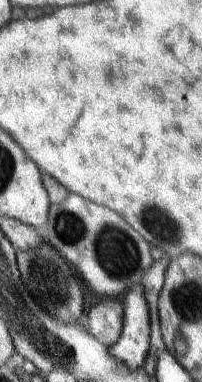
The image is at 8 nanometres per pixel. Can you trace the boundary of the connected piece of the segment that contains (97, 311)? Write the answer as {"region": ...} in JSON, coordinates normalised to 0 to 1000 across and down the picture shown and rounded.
{"region":[[[599,783],[505,785],[436,817],[436,869],[515,906],[554,906],[594,885],[614,848],[614,801]]]}

